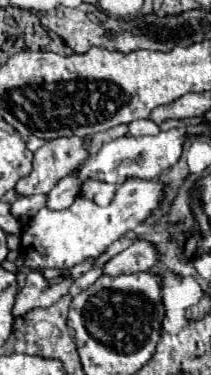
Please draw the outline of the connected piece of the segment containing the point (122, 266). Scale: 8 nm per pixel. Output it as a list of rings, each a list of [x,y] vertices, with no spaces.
[[[135,240],[127,250],[113,256],[105,264],[105,274],[115,276],[121,272],[131,274],[131,272],[139,272],[139,270],[151,270],[153,266],[159,264],[159,258],[161,258],[161,252],[157,250],[157,246],[153,242]]]

